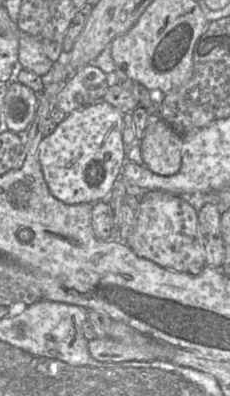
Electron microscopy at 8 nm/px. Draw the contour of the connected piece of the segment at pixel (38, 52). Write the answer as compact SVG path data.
M19 30L18 64L22 69L44 76L53 66L42 44L32 36Z

